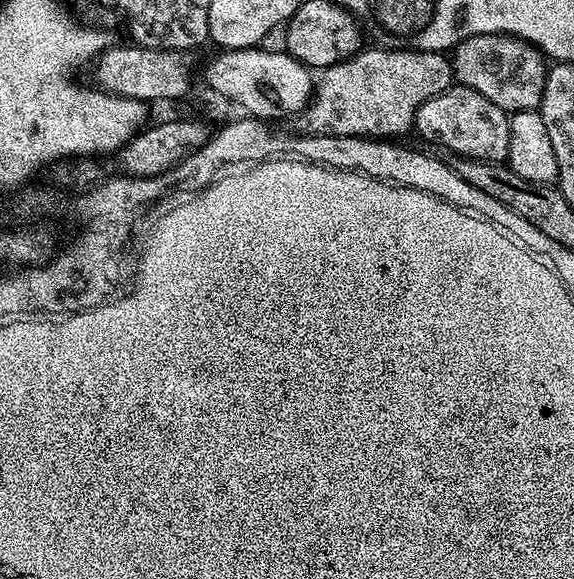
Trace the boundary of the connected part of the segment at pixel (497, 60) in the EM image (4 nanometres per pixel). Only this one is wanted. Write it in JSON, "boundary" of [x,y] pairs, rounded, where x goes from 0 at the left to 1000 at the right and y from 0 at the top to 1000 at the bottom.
{"boundary":[[[852,57],[850,60],[817,64],[791,79],[787,111],[791,138],[796,145],[822,150],[822,157],[836,157],[836,164],[843,164],[843,171],[864,178],[864,185],[871,185],[885,199],[922,188],[936,190],[943,183],[955,105],[932,78],[922,78],[913,67],[887,64],[882,57]]]}

